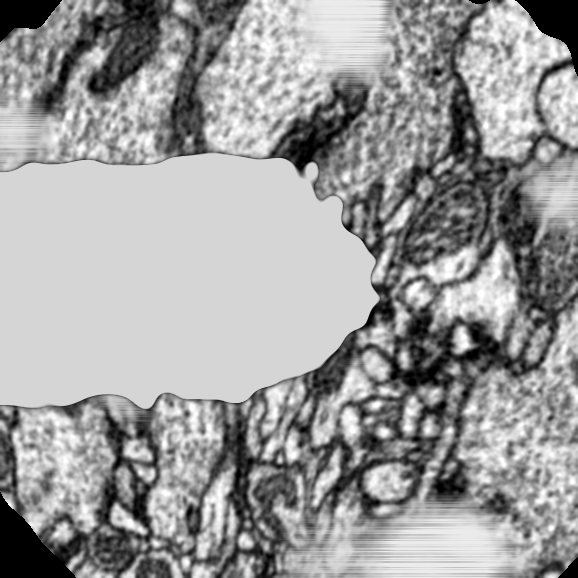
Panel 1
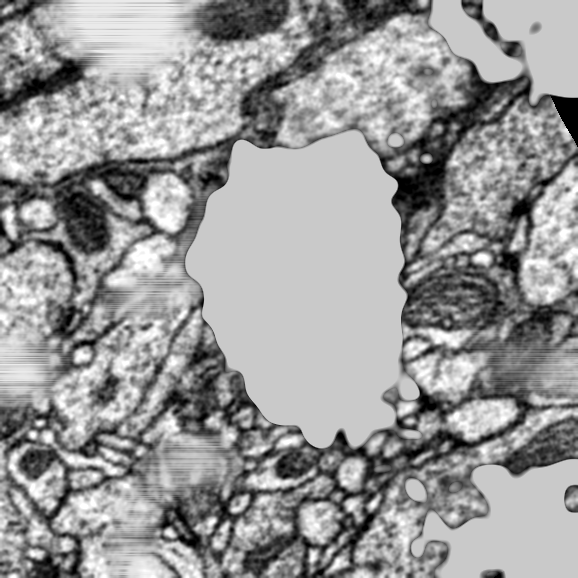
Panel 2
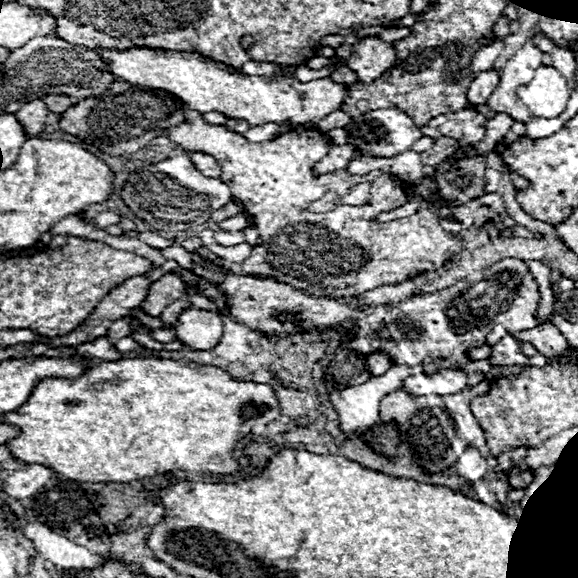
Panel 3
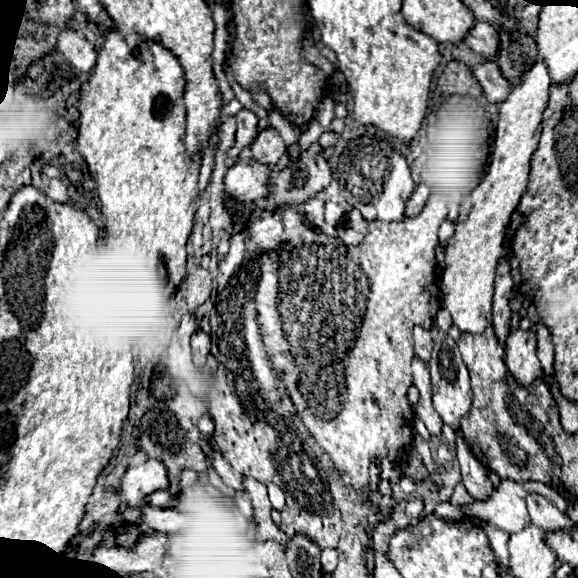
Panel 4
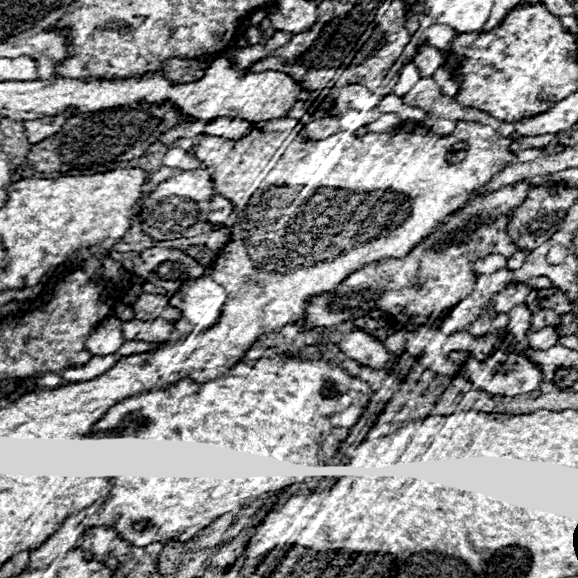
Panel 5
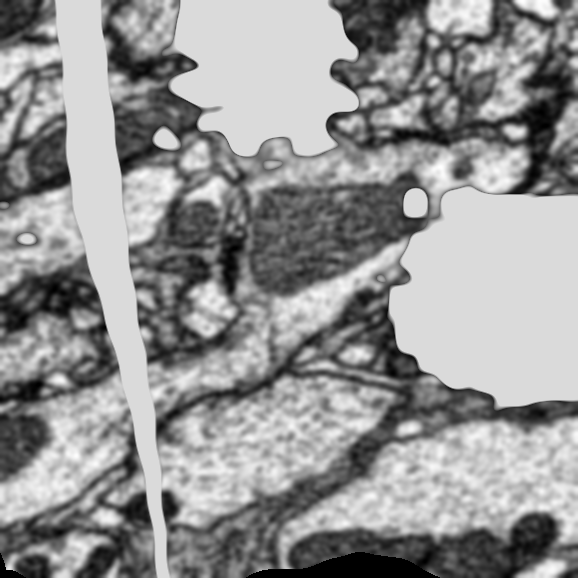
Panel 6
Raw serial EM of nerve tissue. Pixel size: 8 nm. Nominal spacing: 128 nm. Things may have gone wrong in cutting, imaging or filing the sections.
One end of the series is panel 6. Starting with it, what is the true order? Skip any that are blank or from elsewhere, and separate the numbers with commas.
6, 5, 4, 3, 2, 1

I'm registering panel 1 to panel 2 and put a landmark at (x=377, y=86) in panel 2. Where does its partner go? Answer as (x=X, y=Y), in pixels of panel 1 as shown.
(x=268, y=65)

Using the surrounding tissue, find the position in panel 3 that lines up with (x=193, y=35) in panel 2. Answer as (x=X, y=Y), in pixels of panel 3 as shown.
(x=248, y=557)

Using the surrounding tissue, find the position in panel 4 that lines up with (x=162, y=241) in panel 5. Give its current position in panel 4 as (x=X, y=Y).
(x=339, y=165)

